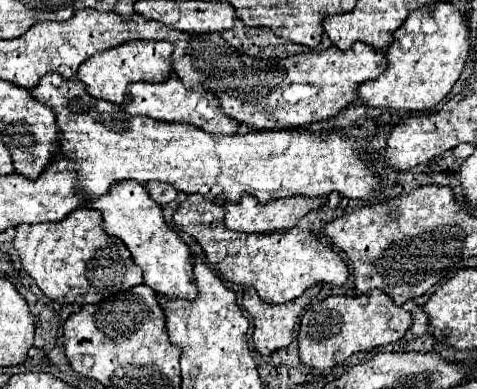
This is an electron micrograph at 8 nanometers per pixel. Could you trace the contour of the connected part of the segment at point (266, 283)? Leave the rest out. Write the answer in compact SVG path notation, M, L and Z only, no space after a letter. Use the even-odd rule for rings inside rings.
M201 194L187 196L177 208L173 222L177 230L191 234L203 248L207 262L229 282L253 286L257 294L271 304L283 304L299 298L313 284L343 286L349 278L347 262L333 250L325 236L313 236L311 230L287 230L273 234L241 234L229 230L223 222L225 208Z

